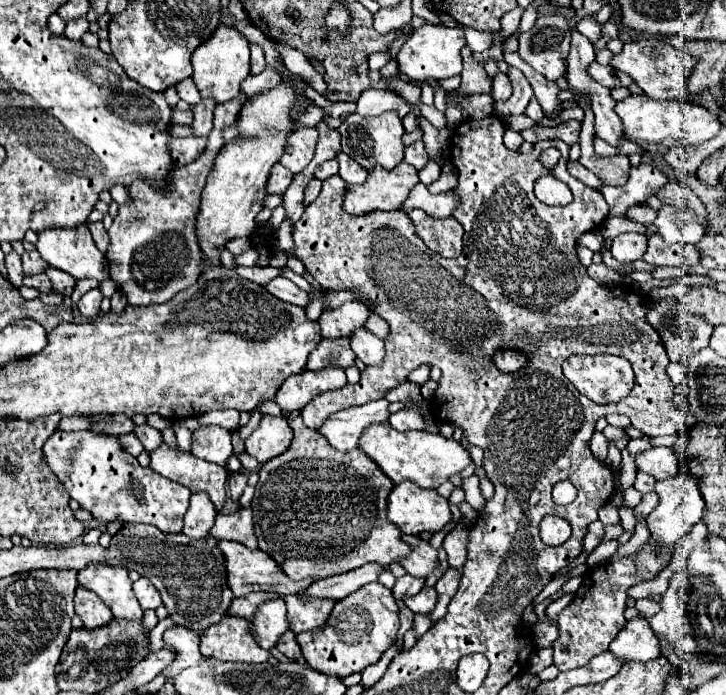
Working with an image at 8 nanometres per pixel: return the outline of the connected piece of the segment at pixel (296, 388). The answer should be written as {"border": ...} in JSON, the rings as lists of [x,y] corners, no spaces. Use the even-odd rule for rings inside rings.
{"border":[[[329,367],[329,369],[317,371],[317,373],[305,371],[305,373],[289,377],[279,387],[273,401],[283,411],[301,411],[315,397],[323,395],[325,391],[341,389],[345,383],[347,383],[347,377],[345,377],[345,371],[341,371],[341,369]]]}

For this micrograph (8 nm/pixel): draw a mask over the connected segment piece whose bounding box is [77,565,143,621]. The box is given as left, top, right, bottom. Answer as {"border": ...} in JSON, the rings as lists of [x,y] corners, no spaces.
{"border":[[[89,565],[77,573],[77,583],[95,595],[111,609],[115,619],[141,619],[143,611],[131,589],[131,579],[123,567]]]}

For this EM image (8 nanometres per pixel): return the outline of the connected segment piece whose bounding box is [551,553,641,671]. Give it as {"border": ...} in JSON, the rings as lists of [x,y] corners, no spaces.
{"border":[[[631,553],[625,557],[613,557],[607,563],[589,567],[583,575],[583,583],[577,591],[577,597],[561,611],[559,615],[559,637],[553,641],[555,665],[559,671],[569,671],[587,665],[593,657],[607,651],[609,643],[625,627],[625,609],[629,599],[629,587],[637,585],[641,579],[637,575],[637,555]]]}

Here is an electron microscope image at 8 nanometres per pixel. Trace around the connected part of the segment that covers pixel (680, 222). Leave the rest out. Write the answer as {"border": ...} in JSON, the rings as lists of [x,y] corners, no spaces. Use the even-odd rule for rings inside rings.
{"border":[[[663,205],[657,213],[657,233],[667,243],[697,243],[705,229],[701,225],[701,217],[697,217],[693,211],[679,209],[675,205]]]}

